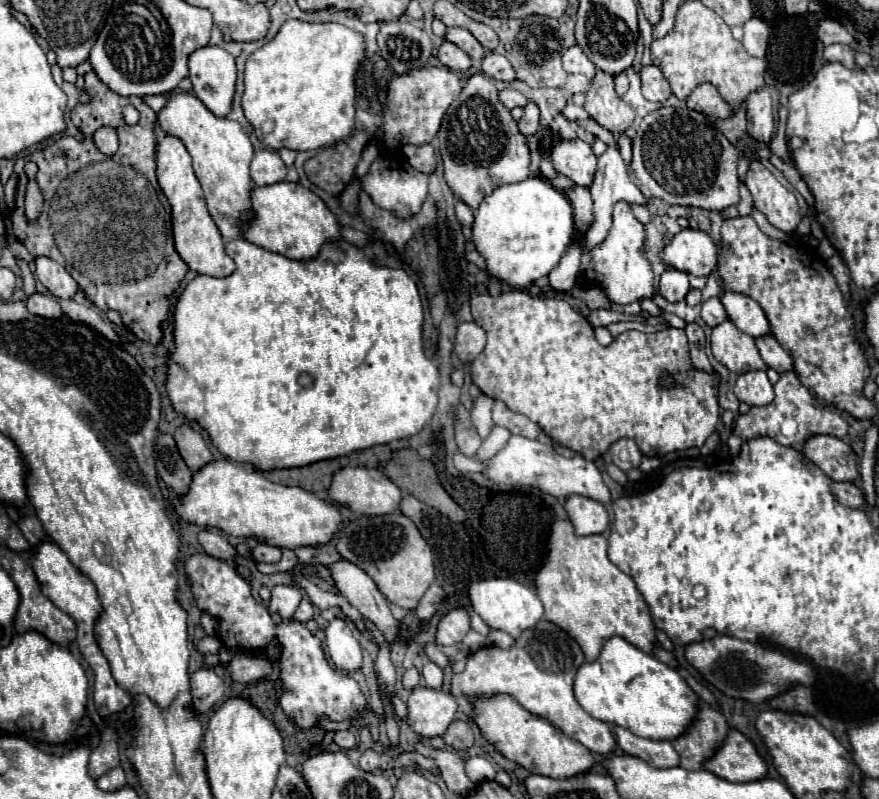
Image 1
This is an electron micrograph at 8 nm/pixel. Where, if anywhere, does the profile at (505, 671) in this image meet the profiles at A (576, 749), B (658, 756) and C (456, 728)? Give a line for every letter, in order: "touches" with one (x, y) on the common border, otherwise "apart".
A: touches (537, 716)
B: touches (615, 738)
C: apart

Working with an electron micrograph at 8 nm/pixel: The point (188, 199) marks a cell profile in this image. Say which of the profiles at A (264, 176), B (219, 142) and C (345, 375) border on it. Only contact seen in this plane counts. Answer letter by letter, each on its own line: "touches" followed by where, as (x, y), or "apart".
A: apart
B: touches (199, 183)
C: touches (223, 276)

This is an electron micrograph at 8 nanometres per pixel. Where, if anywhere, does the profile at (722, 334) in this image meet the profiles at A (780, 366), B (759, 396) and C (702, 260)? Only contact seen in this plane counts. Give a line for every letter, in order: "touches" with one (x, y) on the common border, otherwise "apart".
A: touches (760, 354)
B: touches (751, 370)
C: apart

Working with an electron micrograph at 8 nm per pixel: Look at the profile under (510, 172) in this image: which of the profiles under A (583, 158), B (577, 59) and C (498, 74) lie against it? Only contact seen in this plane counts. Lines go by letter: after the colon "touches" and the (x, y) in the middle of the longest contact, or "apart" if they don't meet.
A: apart
B: apart
C: touches (487, 75)

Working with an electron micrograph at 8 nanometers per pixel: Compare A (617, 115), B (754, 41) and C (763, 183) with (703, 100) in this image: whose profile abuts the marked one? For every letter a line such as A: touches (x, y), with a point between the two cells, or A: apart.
A: apart
B: apart
C: apart

